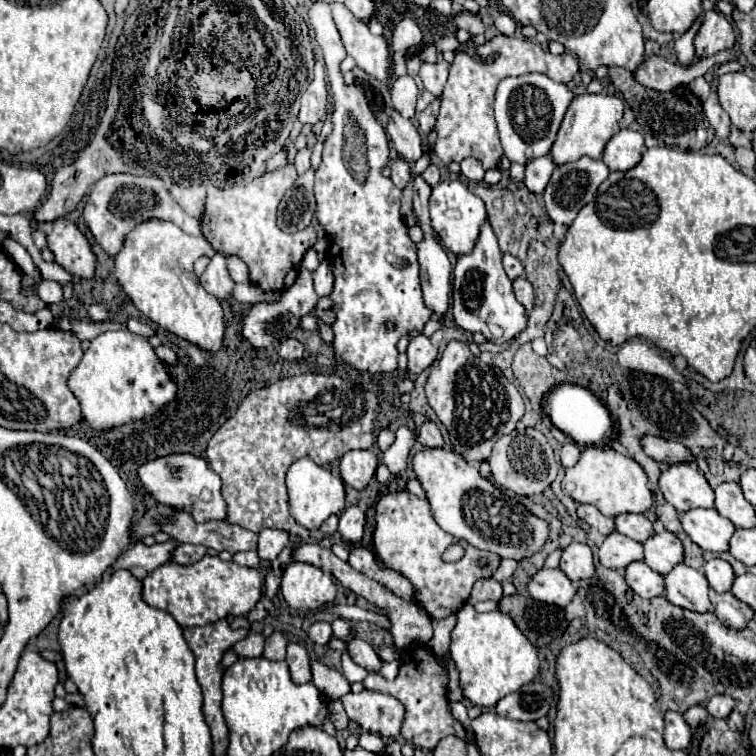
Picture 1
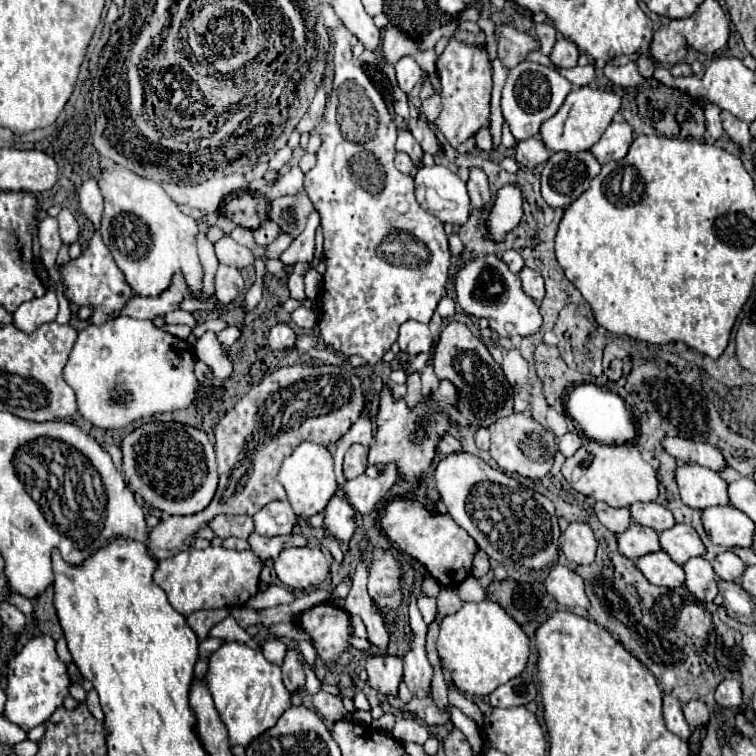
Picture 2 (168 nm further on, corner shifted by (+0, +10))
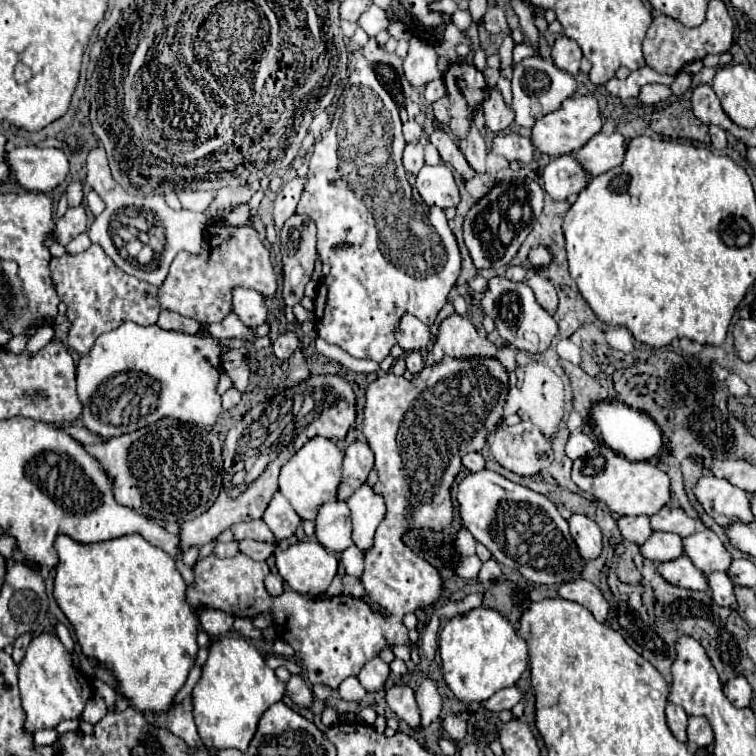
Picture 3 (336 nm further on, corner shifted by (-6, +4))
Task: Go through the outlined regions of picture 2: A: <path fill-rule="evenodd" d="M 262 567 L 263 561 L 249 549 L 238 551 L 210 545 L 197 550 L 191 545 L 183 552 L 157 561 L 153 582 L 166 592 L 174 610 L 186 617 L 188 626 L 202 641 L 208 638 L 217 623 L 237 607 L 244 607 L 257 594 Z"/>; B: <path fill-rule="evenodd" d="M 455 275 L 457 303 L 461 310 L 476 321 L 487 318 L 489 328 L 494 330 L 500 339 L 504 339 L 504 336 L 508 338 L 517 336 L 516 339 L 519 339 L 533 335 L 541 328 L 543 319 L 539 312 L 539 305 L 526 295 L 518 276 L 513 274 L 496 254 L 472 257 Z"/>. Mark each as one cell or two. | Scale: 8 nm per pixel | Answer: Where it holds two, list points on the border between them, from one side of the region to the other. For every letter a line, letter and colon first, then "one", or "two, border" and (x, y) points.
A: two, border (233, 610), (226, 607), (197, 609), (186, 617)
B: one

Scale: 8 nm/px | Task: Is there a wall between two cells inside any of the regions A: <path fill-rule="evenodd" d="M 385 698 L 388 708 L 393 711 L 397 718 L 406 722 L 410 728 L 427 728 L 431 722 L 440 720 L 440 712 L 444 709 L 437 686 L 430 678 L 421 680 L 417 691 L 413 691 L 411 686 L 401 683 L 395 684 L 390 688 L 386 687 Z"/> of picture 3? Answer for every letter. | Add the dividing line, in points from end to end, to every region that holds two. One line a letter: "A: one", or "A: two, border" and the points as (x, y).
A: two, border (415, 691), (414, 699), (419, 709), (421, 727)

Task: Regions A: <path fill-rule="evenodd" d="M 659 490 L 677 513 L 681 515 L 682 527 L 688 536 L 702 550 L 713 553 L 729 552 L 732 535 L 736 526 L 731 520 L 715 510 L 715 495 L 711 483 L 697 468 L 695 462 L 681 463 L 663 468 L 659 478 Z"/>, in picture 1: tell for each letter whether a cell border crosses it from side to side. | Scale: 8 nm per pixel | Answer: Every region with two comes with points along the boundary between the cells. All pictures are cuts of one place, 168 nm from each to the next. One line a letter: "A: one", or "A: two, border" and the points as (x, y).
A: two, border (714, 507), (695, 507), (688, 509), (681, 515)

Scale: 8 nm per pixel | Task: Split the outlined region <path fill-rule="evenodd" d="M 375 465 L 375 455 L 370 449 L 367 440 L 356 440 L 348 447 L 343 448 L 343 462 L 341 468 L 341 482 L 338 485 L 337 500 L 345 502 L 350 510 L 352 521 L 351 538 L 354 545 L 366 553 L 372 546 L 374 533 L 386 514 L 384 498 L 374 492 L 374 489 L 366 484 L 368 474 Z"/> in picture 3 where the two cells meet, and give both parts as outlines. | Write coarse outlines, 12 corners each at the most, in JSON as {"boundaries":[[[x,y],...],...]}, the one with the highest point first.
{"boundaries":[[[367,440],[344,447],[337,500],[365,484],[375,455]],[[365,483],[346,505],[352,541],[366,553],[386,514],[385,500]]]}

